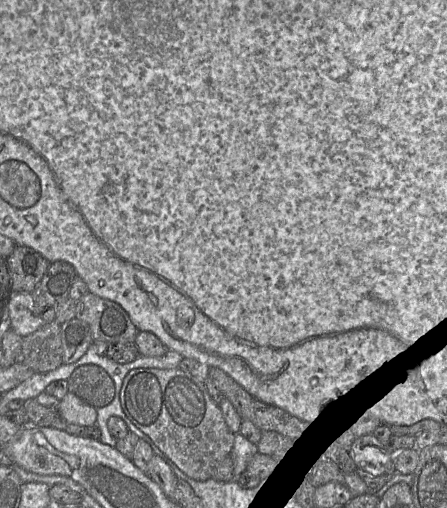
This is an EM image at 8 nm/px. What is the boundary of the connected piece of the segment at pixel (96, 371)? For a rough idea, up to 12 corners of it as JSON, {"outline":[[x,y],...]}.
{"outline":[[83,364],[68,392],[98,409],[114,397],[109,375]]}

